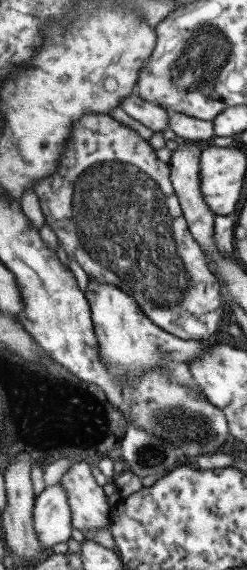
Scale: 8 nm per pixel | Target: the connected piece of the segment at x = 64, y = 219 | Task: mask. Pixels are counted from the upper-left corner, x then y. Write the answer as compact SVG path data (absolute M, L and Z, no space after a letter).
M89 113L81 122L77 122L73 126L71 132L71 140L69 140L69 148L65 148L65 156L61 156L56 169L43 182L36 184L34 191L39 197L39 204L44 214L45 223L47 223L53 232L57 235L68 257L71 256L77 260L81 268L97 285L103 283L111 283L117 286L121 292L129 294L137 301L140 309L152 320L159 328L169 332L169 334L177 336L183 340L203 341L204 339L213 336L221 324L221 316L225 300L221 296L221 284L213 272L209 268L209 260L205 256L201 245L191 236L191 231L188 227L188 222L185 220L180 202L170 179L170 168L165 162L161 162L157 158L156 152L138 133L121 125L117 120L113 119L109 114Z

